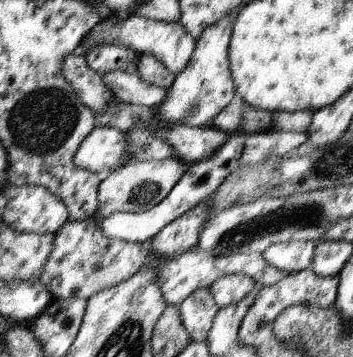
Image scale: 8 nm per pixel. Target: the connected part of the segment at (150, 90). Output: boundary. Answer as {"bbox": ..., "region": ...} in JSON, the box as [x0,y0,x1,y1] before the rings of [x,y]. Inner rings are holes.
{"bbox":[99,69,167,109],"region":[[[114,69],[99,75],[121,102],[155,109],[165,99],[167,90],[144,82],[137,69]]]}

